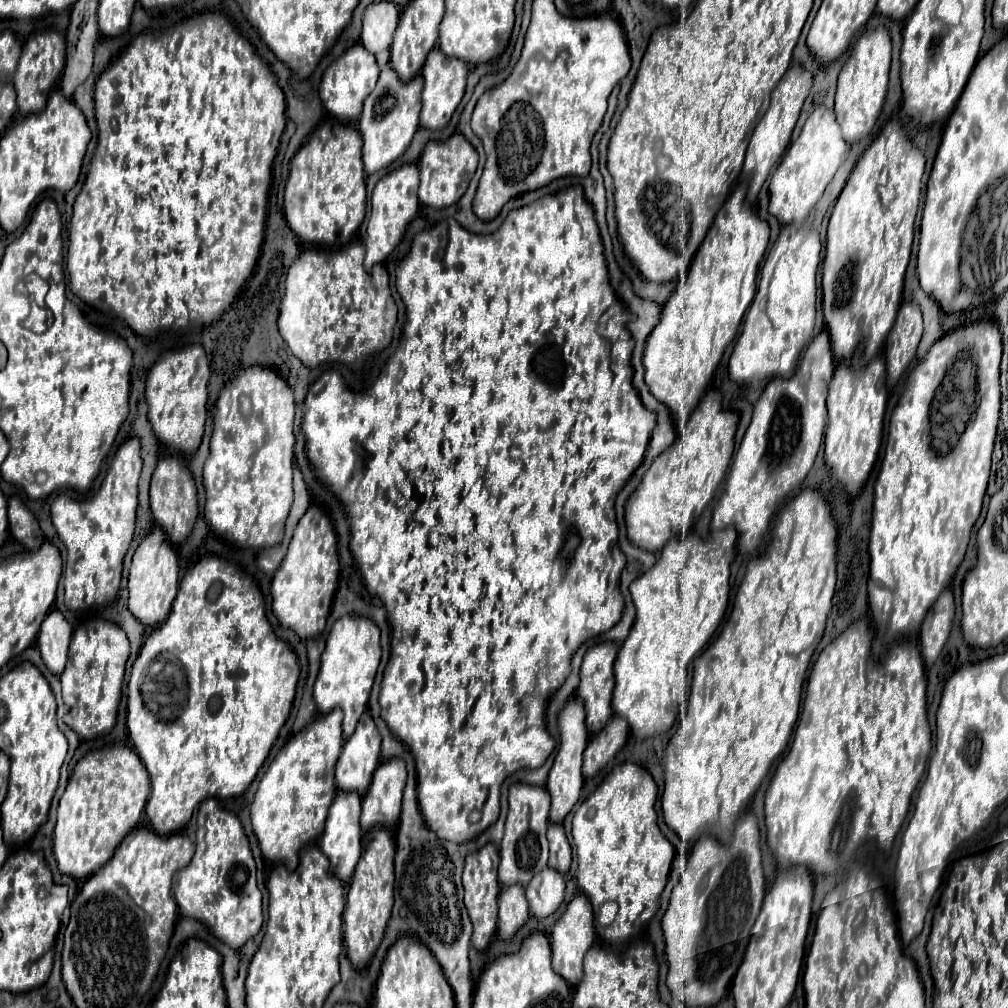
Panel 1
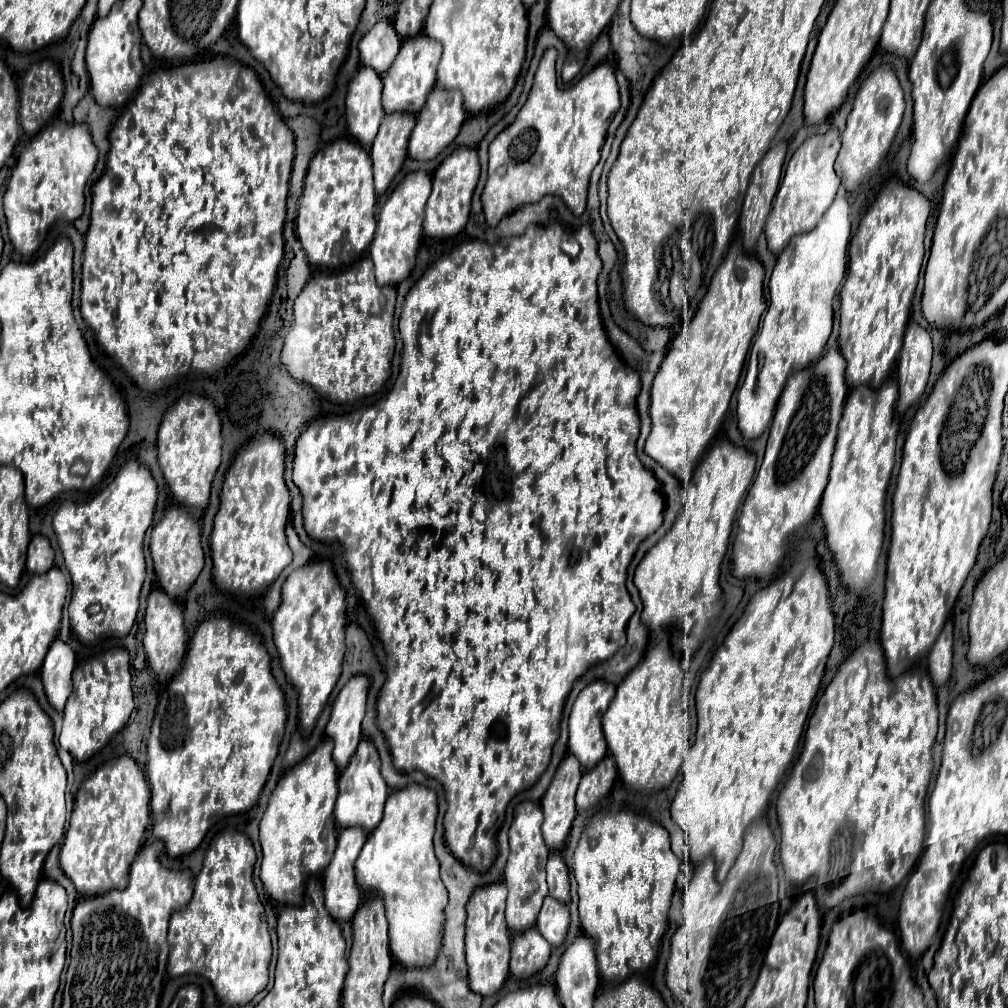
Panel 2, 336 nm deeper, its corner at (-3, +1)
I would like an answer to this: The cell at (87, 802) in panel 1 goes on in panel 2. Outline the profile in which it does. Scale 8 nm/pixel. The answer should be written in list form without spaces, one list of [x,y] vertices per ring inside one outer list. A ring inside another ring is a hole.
[[[119,756],[97,768],[79,788],[69,830],[61,846],[61,868],[85,898],[125,888],[129,866],[149,826],[149,784],[131,756]]]

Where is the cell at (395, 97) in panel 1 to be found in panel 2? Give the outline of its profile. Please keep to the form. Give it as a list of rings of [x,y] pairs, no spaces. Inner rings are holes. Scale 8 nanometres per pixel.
[[[385,114],[373,142],[371,158],[375,172],[375,192],[381,196],[397,176],[407,156],[407,142],[415,128],[413,114]]]

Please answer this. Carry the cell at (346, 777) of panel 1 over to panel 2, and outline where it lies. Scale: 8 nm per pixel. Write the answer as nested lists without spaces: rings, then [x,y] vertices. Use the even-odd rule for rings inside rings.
[[[367,738],[361,740],[349,766],[343,770],[343,774],[339,778],[339,796],[335,802],[335,822],[339,828],[359,826],[365,832],[373,832],[377,828],[377,824],[383,816],[385,800],[389,796],[389,786],[383,780],[379,766],[381,766],[381,762],[379,762],[377,748]]]

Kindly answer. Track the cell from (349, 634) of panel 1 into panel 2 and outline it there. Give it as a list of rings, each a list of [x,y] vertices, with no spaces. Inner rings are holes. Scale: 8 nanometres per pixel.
[[[355,676],[343,686],[337,700],[333,702],[325,734],[335,744],[333,760],[339,770],[347,768],[347,760],[351,760],[359,740],[363,740],[361,720],[365,714],[367,688],[369,680],[365,676]]]

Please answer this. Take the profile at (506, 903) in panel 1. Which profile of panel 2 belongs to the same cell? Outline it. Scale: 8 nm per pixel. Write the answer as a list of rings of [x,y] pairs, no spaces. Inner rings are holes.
[[[529,928],[521,934],[513,934],[511,942],[511,978],[525,980],[545,968],[551,954],[551,944],[539,934],[537,928]]]

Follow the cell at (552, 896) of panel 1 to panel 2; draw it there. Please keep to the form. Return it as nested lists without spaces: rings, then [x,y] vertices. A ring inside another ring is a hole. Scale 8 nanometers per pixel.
[[[547,896],[537,918],[537,928],[541,936],[547,938],[553,948],[561,946],[569,930],[569,908],[553,900],[551,896]]]

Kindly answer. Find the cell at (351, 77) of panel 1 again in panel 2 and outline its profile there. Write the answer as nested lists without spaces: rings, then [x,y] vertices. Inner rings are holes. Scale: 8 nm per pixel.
[[[361,66],[347,88],[345,116],[351,136],[365,148],[371,148],[375,132],[385,116],[381,106],[381,76],[373,68]]]

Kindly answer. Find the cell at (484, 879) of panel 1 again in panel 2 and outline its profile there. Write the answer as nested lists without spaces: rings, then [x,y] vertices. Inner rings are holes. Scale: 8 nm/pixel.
[[[495,882],[483,888],[477,888],[467,904],[467,932],[465,932],[465,950],[467,950],[467,974],[469,988],[479,996],[493,996],[505,982],[509,974],[509,948],[511,932],[505,924],[505,896],[507,888],[503,882]]]

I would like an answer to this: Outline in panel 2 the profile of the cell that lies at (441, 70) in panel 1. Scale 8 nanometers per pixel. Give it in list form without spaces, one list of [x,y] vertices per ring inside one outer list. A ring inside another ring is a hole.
[[[433,88],[427,98],[427,104],[417,114],[417,126],[415,126],[411,140],[409,140],[409,156],[413,160],[421,160],[421,162],[433,160],[439,152],[443,152],[455,140],[465,118],[467,118],[467,112],[463,110],[463,100],[449,100],[447,90]]]

